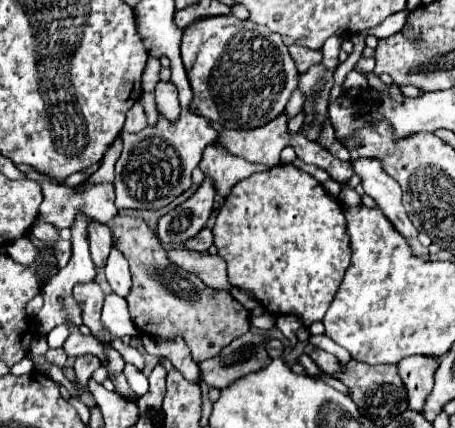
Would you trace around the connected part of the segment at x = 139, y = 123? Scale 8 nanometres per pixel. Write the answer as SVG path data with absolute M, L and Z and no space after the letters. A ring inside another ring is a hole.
M137 101L137 103L127 111L127 119L125 119L123 131L125 131L125 133L139 133L139 131L145 129L146 126L147 116L144 107Z

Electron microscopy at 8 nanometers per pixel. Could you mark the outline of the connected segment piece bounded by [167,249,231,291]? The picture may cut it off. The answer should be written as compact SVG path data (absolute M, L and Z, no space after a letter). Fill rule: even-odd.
M167 249L167 257L171 263L175 261L177 267L195 273L205 285L213 289L225 289L229 291L231 283L227 281L227 269L225 261L219 255L189 251L189 249Z

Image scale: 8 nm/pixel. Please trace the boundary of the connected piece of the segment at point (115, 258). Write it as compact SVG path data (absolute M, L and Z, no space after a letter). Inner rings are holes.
M115 245L111 247L111 255L109 255L107 265L105 265L105 275L107 275L107 281L109 281L111 289L117 295L125 297L127 289L131 287L131 275L129 275L127 259L123 257L123 253Z

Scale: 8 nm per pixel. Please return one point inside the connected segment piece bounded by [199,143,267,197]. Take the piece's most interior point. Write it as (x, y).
(226, 169)

